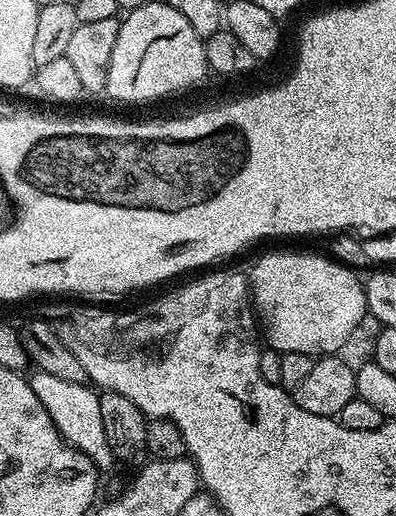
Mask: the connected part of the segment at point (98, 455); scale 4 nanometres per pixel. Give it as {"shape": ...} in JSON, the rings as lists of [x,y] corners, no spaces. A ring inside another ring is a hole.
{"shape":[[[35,372],[32,375],[29,381],[33,392],[37,400],[41,400],[45,412],[49,412],[53,424],[64,440],[80,450],[100,471],[106,472],[110,466],[114,467],[116,460],[109,448],[109,440],[105,440],[105,427],[101,424],[99,394],[90,385],[69,384],[69,380],[49,376],[49,372]]]}

